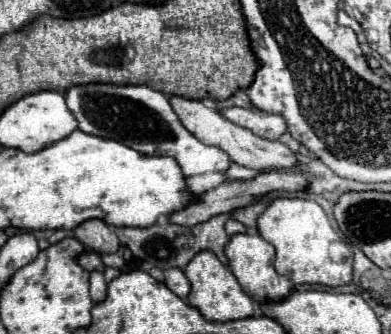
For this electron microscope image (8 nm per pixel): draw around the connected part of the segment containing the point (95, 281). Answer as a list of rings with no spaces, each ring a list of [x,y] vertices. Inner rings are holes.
[[[94,270],[90,274],[90,298],[92,298],[92,302],[100,302],[100,300],[104,300],[104,296],[106,296],[106,280],[104,280],[102,272]]]

